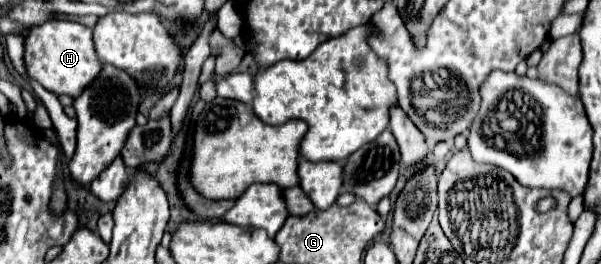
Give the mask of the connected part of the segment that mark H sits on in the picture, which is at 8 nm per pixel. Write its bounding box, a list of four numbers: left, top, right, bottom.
[24,21,102,99]

